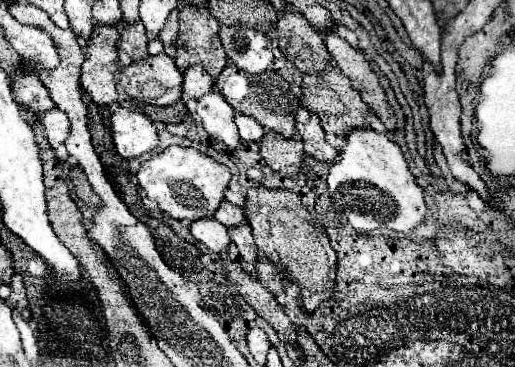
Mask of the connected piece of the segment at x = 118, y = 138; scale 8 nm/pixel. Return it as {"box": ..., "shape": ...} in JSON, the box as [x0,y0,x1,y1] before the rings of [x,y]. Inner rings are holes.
{"box":[109,108,159,160],"shape":[[[115,108],[109,124],[113,146],[117,154],[125,160],[151,152],[159,144],[153,122],[139,110]]]}

